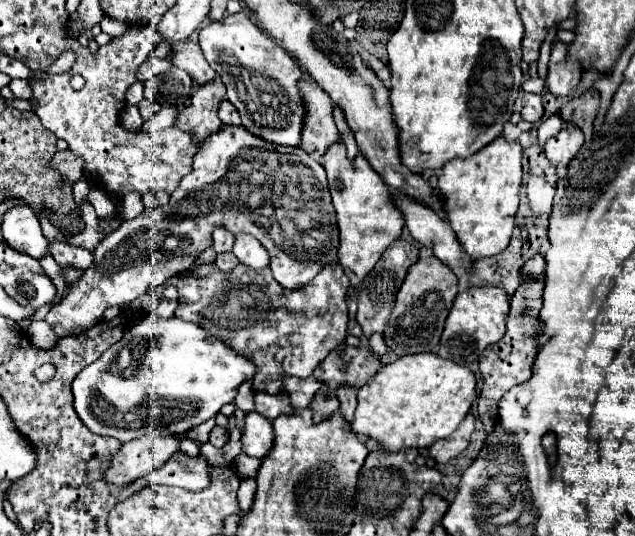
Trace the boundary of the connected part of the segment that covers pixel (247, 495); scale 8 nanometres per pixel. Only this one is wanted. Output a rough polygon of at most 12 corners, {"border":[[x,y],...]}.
{"border":[[241,479],[237,493],[241,511],[249,511],[257,481]]}

